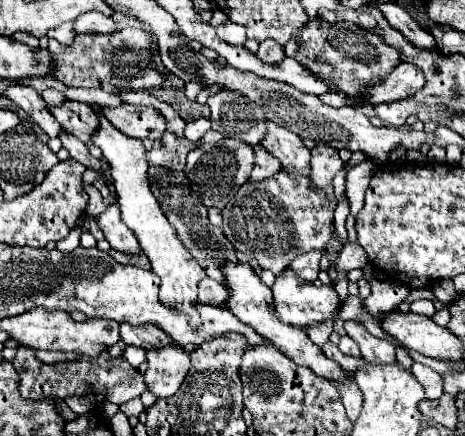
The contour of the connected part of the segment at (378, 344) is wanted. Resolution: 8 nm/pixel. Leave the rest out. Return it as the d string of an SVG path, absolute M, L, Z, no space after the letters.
M346 320L344 330L360 346L364 360L368 360L368 362L392 362L392 360L396 360L394 346L388 340L372 336L360 320Z

